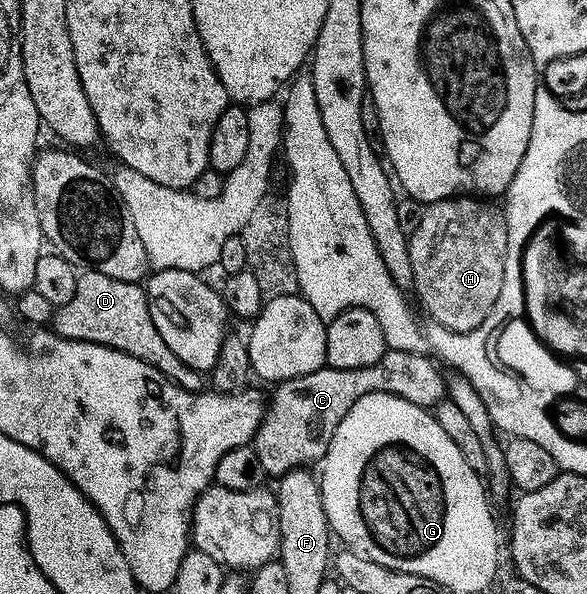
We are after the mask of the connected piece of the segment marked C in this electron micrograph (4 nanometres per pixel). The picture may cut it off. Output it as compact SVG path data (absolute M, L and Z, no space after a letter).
M388 349L377 363L361 369L332 369L324 367L304 377L281 381L274 386L275 394L269 397L267 412L255 433L253 448L261 459L264 474L278 479L284 473L300 467L311 467L322 462L329 451L337 423L345 419L349 407L370 393L397 395L409 403L430 410L445 397L444 370L426 352Z

